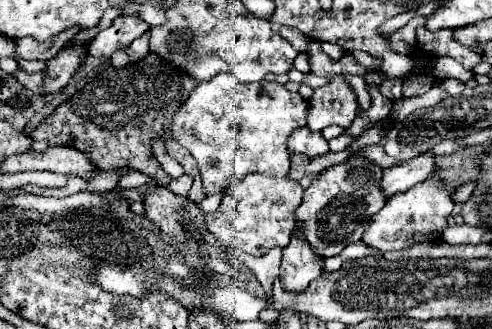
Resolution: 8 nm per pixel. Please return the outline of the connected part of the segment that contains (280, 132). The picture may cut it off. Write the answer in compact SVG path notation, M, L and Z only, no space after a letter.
M222 72L208 82L200 82L188 100L180 106L180 110L176 110L172 118L172 138L198 162L204 180L204 192L210 196L222 192L230 178L244 178L248 172L262 172L264 176L286 176L290 172L286 140L296 128L306 126L306 106L306 100L298 92L290 92L278 82L240 82L238 78L232 78L232 74Z

